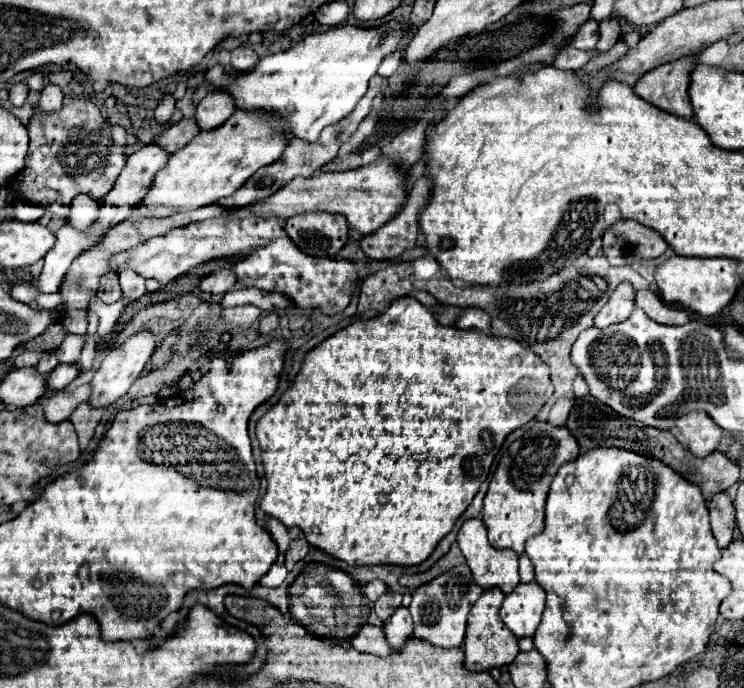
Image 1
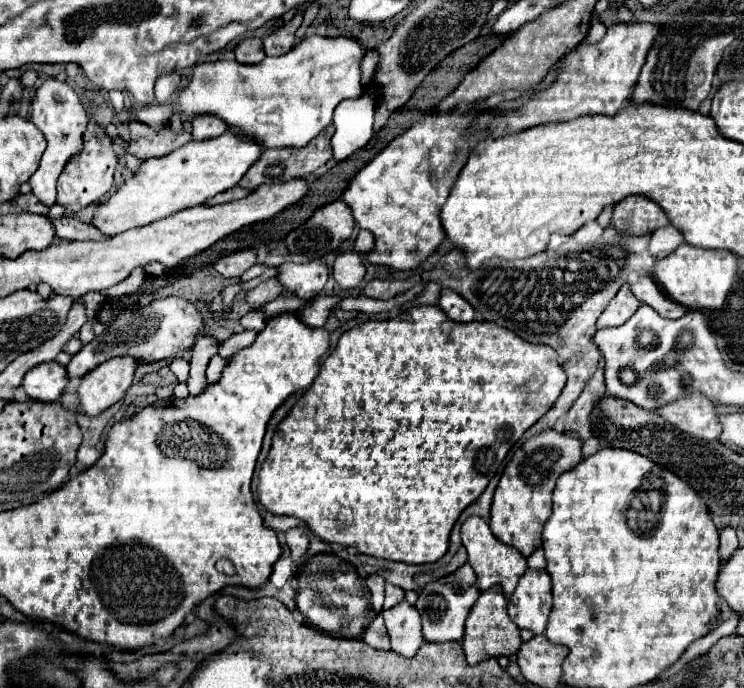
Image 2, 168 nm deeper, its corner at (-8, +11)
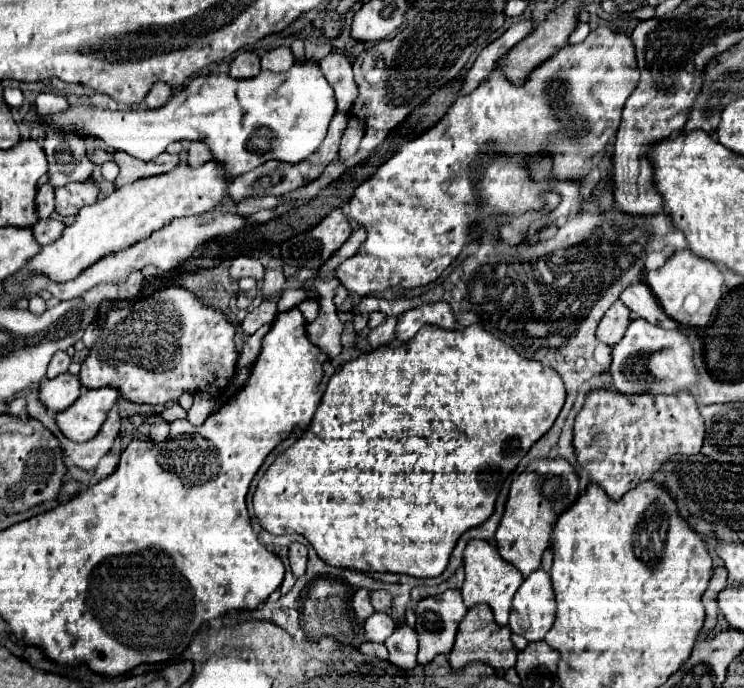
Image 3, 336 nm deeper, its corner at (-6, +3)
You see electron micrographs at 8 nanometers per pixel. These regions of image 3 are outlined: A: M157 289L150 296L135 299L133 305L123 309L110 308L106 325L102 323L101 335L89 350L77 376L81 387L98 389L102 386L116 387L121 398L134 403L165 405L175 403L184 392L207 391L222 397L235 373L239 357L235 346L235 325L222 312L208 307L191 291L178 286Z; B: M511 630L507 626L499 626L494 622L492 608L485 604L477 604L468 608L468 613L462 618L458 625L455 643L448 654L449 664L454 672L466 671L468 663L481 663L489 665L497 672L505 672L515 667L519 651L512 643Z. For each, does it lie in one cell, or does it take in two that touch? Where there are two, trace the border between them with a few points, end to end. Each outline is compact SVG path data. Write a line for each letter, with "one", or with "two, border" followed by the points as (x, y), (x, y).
A: one
B: one

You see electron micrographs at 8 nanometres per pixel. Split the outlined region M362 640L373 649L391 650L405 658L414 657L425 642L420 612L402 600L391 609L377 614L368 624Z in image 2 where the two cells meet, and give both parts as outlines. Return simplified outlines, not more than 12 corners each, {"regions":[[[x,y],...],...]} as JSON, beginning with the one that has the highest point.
{"regions":[[[402,600],[383,610],[391,651],[424,644],[420,612]],[[381,614],[368,624],[362,640],[373,649],[391,650]]]}

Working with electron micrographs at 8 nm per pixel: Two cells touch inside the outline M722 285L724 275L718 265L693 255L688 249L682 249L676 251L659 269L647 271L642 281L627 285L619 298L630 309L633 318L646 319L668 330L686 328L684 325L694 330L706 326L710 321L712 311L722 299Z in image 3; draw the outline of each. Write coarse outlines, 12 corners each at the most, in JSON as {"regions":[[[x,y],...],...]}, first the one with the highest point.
{"regions":[[[676,251],[643,280],[666,316],[702,328],[724,275]],[[644,280],[627,285],[619,298],[633,318],[668,330],[666,316]]]}

